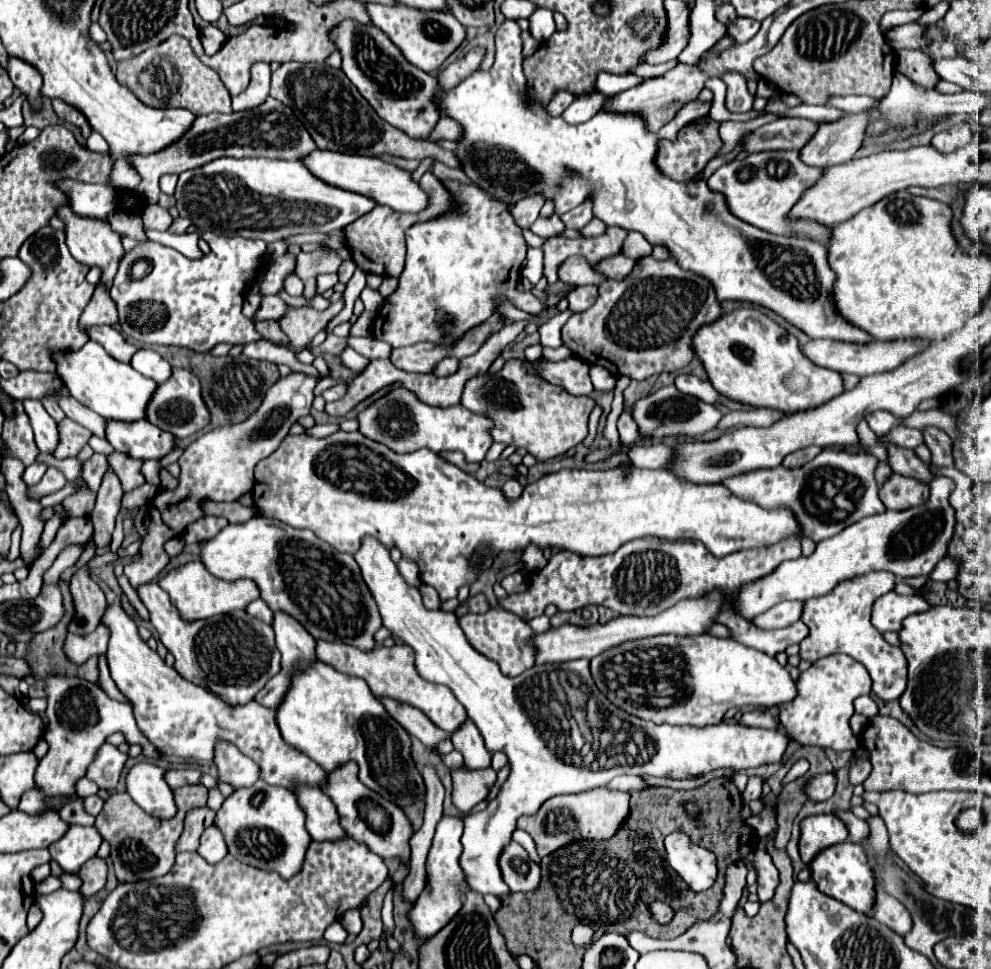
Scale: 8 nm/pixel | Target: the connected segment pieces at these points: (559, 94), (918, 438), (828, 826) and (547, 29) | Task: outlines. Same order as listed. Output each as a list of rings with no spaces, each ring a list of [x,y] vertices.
[[[557,90],[553,96],[551,96],[551,100],[549,100],[549,112],[551,114],[563,114],[563,110],[571,104],[575,100],[575,94],[571,94],[571,92],[567,92],[567,90]]]
[[[895,426],[887,436],[879,437],[881,441],[891,442],[901,446],[901,448],[917,448],[921,442],[923,442],[923,436],[921,436],[921,430],[915,430],[915,428],[907,428],[907,426]]]
[[[833,814],[807,816],[801,822],[801,838],[799,838],[801,860],[809,864],[821,850],[825,850],[827,846],[835,846],[841,840],[847,840],[847,828],[837,816]]]
[[[537,8],[531,16],[529,16],[529,22],[531,22],[531,34],[537,42],[547,42],[551,38],[551,34],[555,32],[555,20],[553,20],[553,12],[547,10],[547,8]]]

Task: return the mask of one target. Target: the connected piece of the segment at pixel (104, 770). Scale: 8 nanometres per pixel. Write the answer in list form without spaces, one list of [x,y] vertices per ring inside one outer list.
[[[103,744],[101,746],[101,754],[97,754],[97,758],[91,762],[87,776],[89,780],[93,780],[99,788],[115,788],[115,784],[119,782],[119,776],[123,772],[127,754],[119,752],[117,746],[113,744]]]

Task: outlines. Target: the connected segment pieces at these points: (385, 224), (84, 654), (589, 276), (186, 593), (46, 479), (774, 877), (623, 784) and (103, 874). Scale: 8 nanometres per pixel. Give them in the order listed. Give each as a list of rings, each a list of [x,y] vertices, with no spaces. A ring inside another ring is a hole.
[[[375,206],[369,214],[361,216],[357,222],[345,228],[345,238],[347,246],[351,248],[353,262],[371,274],[399,278],[405,264],[405,230],[415,222],[429,220],[429,216],[431,212],[427,210],[421,210],[417,214],[401,214],[393,212],[389,206]]]
[[[99,626],[95,632],[85,634],[85,636],[67,634],[63,652],[69,658],[69,662],[81,666],[91,656],[101,656],[107,650],[107,642],[109,642],[109,632],[105,630],[105,626]]]
[[[581,256],[567,258],[559,266],[557,274],[559,274],[559,282],[573,284],[573,286],[583,286],[583,284],[595,284],[597,286],[599,282],[605,280],[605,278],[601,278],[601,274],[593,272],[589,262],[585,262],[585,258],[581,258]]]
[[[199,560],[189,562],[185,566],[179,566],[177,570],[169,572],[165,578],[161,578],[157,584],[169,594],[171,604],[179,610],[179,614],[185,622],[211,618],[215,614],[221,614],[221,612],[225,614],[225,612],[231,612],[231,610],[245,610],[249,602],[259,598],[257,586],[253,586],[253,582],[245,582],[245,580],[225,582],[225,580],[219,580],[213,574],[209,574],[209,570]]]
[[[49,468],[49,470],[45,472],[45,476],[41,478],[39,484],[27,488],[27,496],[29,496],[31,500],[37,500],[37,502],[39,502],[43,496],[61,490],[61,488],[65,486],[65,482],[67,482],[65,476],[63,476],[57,468]]]
[[[757,848],[755,852],[747,854],[745,864],[751,864],[757,872],[757,896],[759,896],[759,902],[767,902],[769,898],[773,898],[775,894],[775,888],[779,884],[779,874],[777,874],[777,868],[773,866],[769,854],[761,848]]]
[[[617,776],[609,782],[609,788],[611,790],[625,790],[625,792],[631,792],[631,790],[643,790],[647,788],[647,784],[639,778],[639,776]]]
[[[93,856],[89,862],[85,862],[85,866],[81,866],[81,870],[77,872],[77,876],[81,878],[81,896],[89,898],[93,894],[97,894],[103,886],[105,886],[105,878],[107,878],[107,864],[105,860]]]

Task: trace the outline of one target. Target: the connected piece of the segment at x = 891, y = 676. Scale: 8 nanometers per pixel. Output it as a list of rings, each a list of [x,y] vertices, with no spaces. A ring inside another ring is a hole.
[[[877,570],[869,572],[857,578],[849,578],[839,582],[829,594],[817,596],[805,602],[801,622],[809,628],[809,636],[801,640],[801,660],[819,660],[831,654],[847,654],[861,662],[871,680],[873,680],[873,692],[883,700],[897,700],[907,682],[907,658],[903,656],[901,648],[891,646],[885,642],[885,638],[879,634],[879,630],[871,624],[871,612],[873,602],[891,592],[895,588],[895,574]]]

